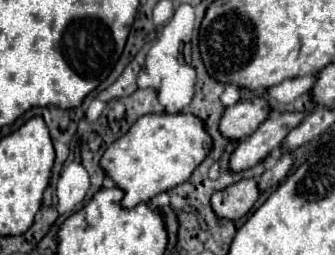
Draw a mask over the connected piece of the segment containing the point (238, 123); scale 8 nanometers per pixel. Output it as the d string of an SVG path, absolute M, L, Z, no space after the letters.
M266 98L242 100L226 108L220 120L220 132L230 140L244 140L256 132L256 128L268 118L270 104Z

